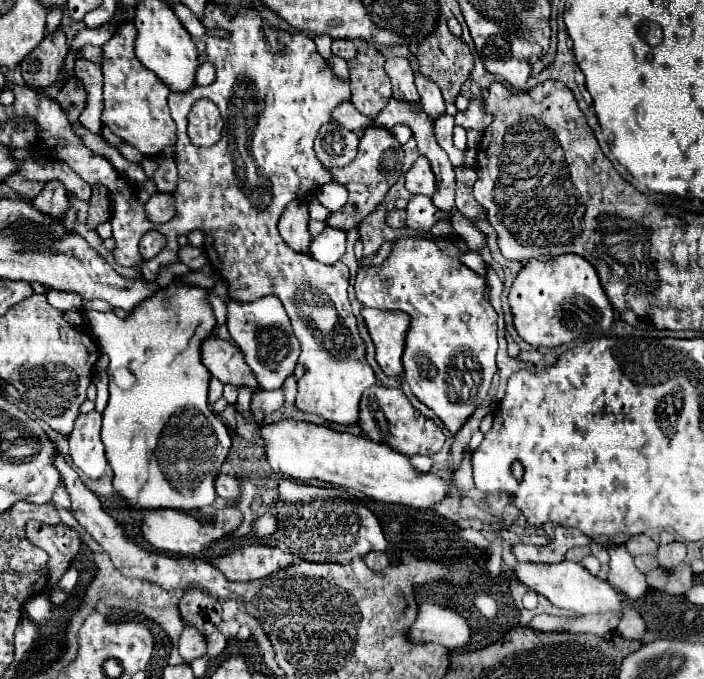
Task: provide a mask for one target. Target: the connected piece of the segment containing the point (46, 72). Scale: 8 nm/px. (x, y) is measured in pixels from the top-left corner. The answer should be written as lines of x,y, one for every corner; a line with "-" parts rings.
61,26
55,32
45,34
41,44
31,54
27,54
27,58
21,60
21,72
25,84
41,88
53,84
59,76
67,52
69,52
67,36
61,30

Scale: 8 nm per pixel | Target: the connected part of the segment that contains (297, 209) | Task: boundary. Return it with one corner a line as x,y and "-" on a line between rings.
291,202
279,220
279,234
295,252
309,252
313,234
307,228
309,210
307,202

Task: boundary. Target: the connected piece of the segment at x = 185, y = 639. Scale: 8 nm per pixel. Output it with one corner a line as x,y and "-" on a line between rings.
185,626
181,638
179,638
179,654
183,656
185,662
191,662
199,656
205,654
205,638
201,638
201,634
191,628
191,626

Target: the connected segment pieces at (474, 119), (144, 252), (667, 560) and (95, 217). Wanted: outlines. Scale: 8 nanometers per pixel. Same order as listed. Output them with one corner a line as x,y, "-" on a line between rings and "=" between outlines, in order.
471,102
465,112
457,112
455,120
457,120
457,126
463,126
465,130
469,130
469,128
485,130
491,124
491,114
487,114
481,104
=
151,230
151,232
147,232
147,234
141,238
141,242
139,242
139,252
141,252
141,256
143,256
145,260
151,260
151,258
155,258
155,256
165,248
165,244
167,244
167,238
165,238
163,234
=
671,542
665,546
659,546
659,554
657,560
667,566
667,568
675,568
683,562
685,558
685,544
683,542
=
97,185
92,188
92,197
90,200
87,225
90,228
96,228
99,224
110,219
110,200
107,189
104,186

